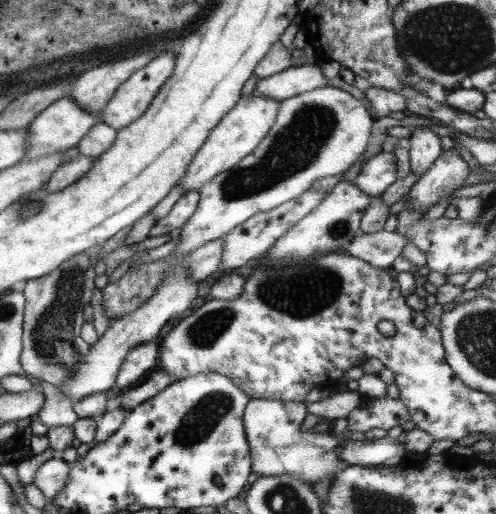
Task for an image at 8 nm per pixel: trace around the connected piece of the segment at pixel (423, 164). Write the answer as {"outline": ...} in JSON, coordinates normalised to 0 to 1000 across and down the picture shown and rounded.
{"outline":[[[859,247],[827,253],[825,268],[815,278],[825,300],[825,327],[847,346],[861,323],[887,300],[887,267]]]}

